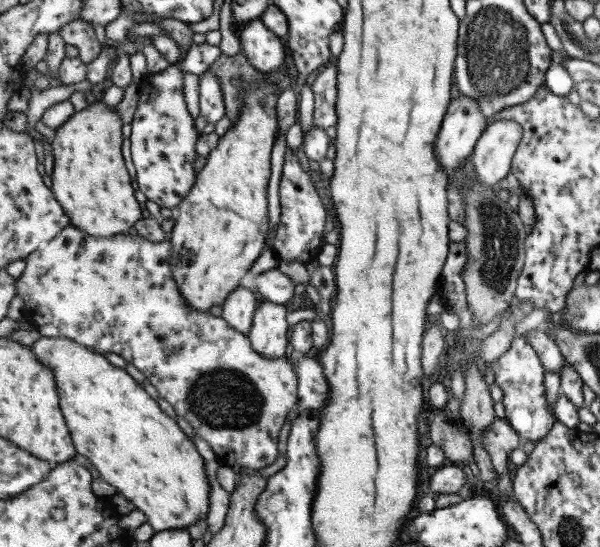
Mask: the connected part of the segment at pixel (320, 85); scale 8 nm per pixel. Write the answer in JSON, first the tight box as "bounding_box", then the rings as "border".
{"bounding_box":[311,62,339,129],"border":[[[332,62],[316,73],[311,89],[315,97],[313,122],[318,128],[329,129],[339,123],[337,100],[339,100],[338,85],[339,69]]]}

